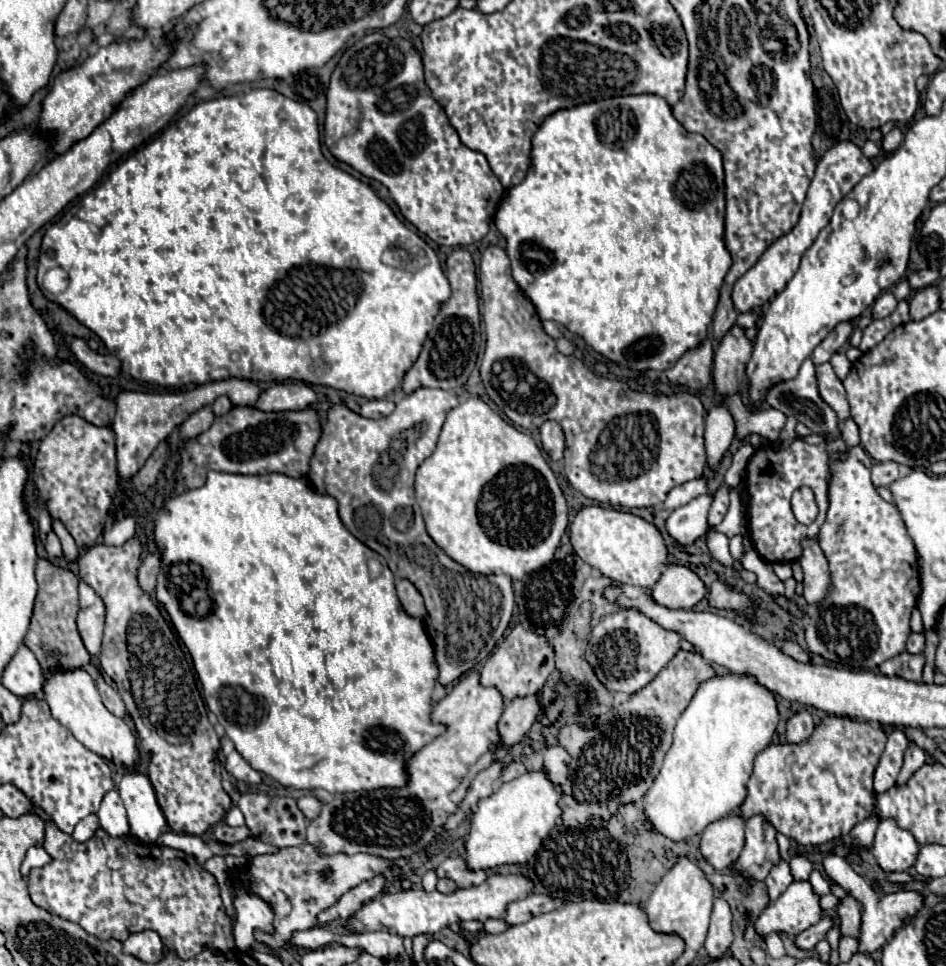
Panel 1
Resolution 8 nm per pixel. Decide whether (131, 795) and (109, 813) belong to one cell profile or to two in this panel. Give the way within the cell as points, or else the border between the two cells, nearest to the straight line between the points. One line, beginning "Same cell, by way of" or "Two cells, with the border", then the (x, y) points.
Two cells, with the border (116, 789), (118, 791), (118, 794), (120, 794), (120, 798), (122, 799), (124, 806), (126, 807), (128, 822), (130, 825), (129, 836)

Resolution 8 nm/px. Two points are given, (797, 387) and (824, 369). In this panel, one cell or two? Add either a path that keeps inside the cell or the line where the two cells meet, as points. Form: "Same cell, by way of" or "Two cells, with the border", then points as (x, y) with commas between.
Two cells, with the border (815, 365), (818, 392), (822, 400), (834, 410), (835, 415), (838, 417), (839, 425)

